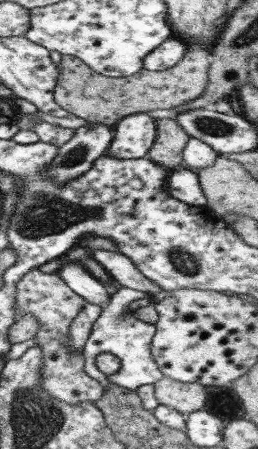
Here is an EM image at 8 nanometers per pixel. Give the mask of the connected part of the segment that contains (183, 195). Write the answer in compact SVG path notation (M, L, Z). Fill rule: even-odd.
M185 167L170 171L167 177L167 192L186 205L194 207L207 205L197 172Z

